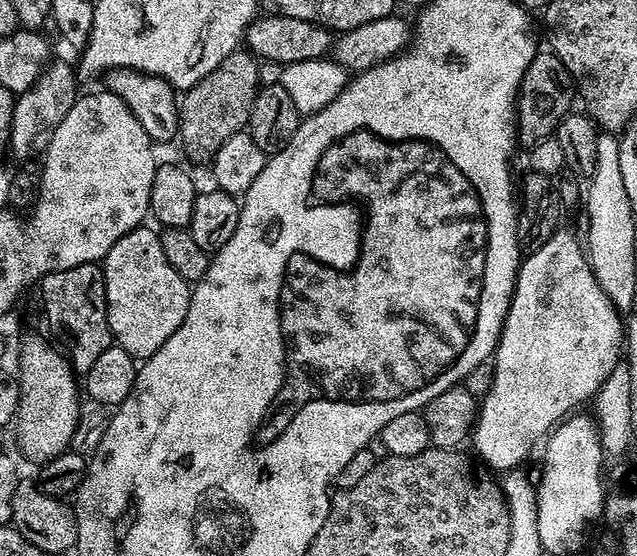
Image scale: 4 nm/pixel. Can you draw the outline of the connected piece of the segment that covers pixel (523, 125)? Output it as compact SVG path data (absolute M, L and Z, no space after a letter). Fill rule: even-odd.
M538 51L535 59L531 59L531 67L527 67L517 92L515 137L520 144L522 141L525 147L532 147L556 134L560 121L574 108L573 85L575 89L573 74L563 67L556 53Z

